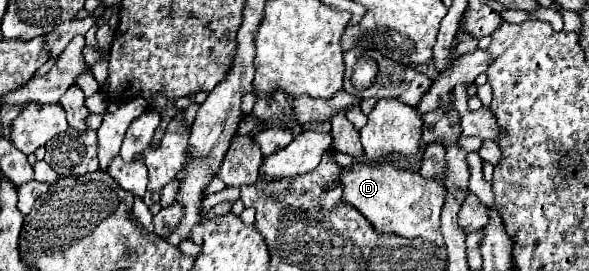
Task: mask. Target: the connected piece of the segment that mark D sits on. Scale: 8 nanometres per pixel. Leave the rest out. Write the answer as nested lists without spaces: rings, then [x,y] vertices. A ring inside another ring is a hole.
[[[356,164],[354,168],[344,168],[342,170],[342,186],[344,194],[342,200],[346,204],[352,204],[366,216],[366,220],[374,226],[376,232],[382,234],[396,234],[402,238],[422,238],[422,240],[432,240],[438,246],[444,246],[444,238],[440,234],[440,212],[446,202],[446,188],[440,180],[426,180],[418,172],[410,170],[398,170],[392,164],[378,164],[378,166],[368,166],[368,164]]]

